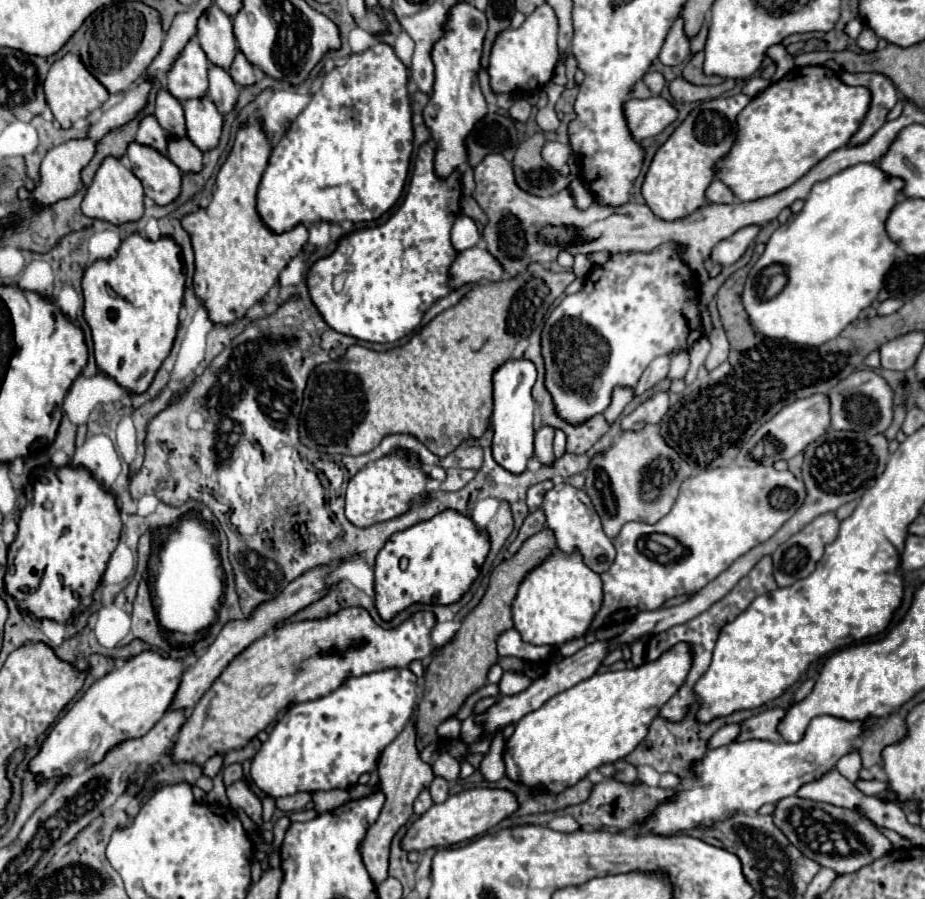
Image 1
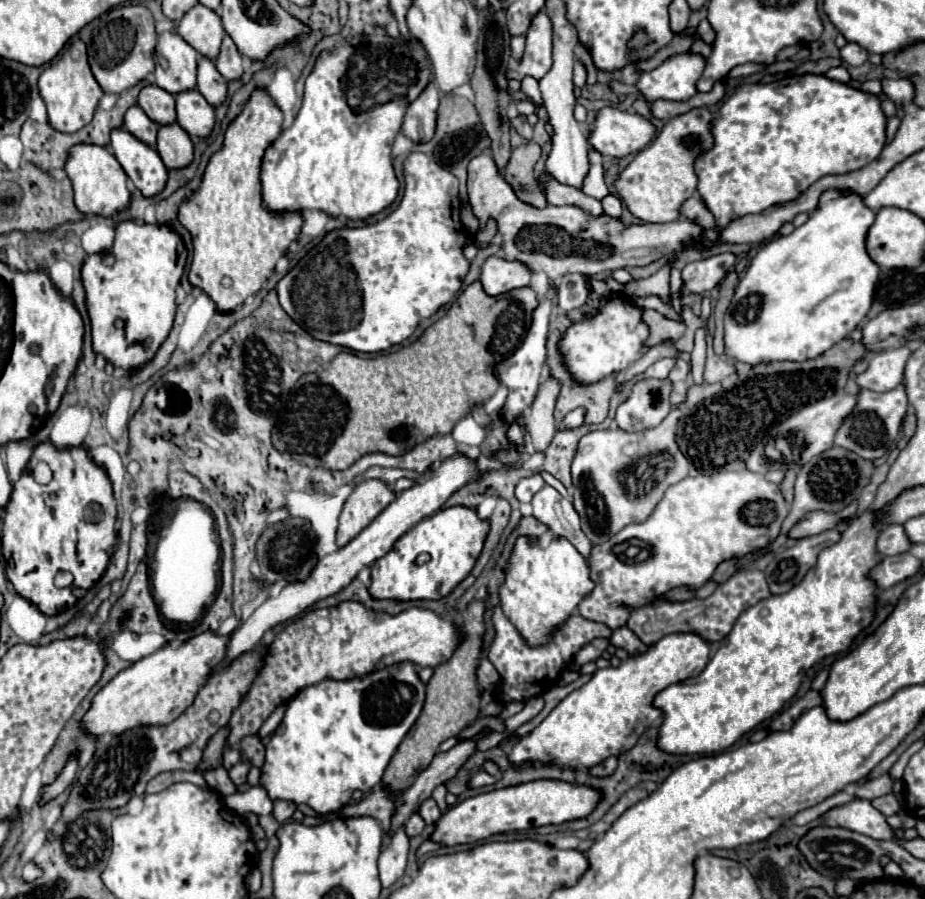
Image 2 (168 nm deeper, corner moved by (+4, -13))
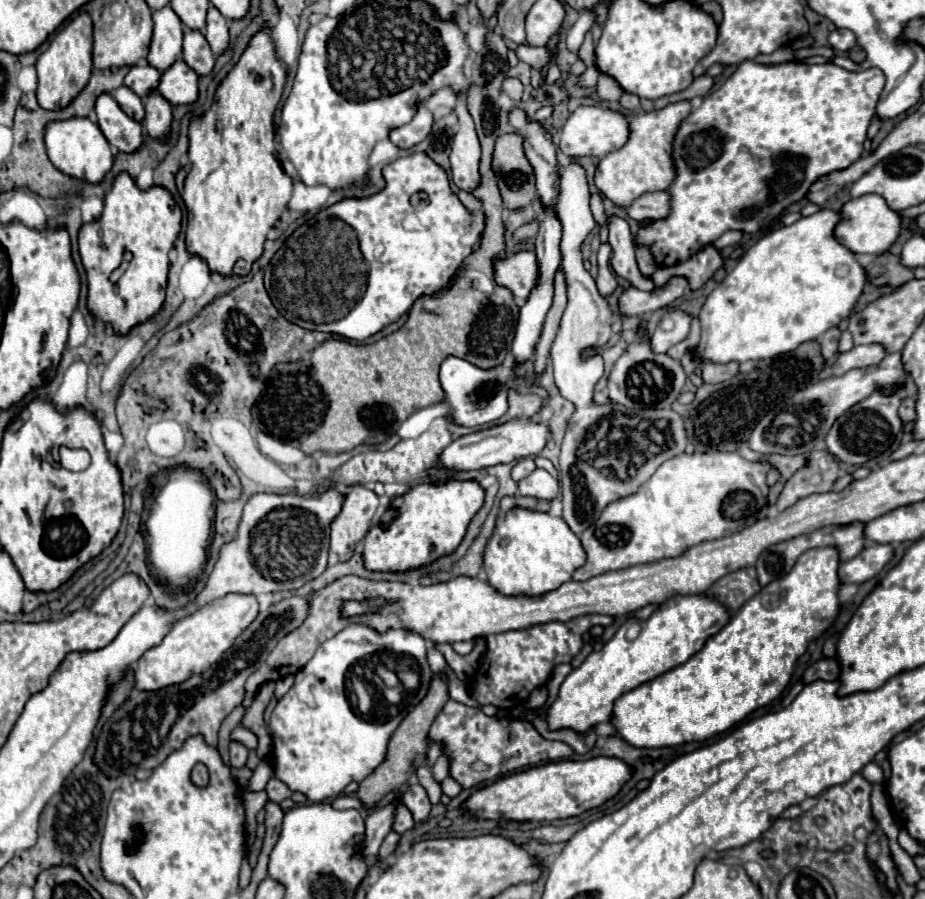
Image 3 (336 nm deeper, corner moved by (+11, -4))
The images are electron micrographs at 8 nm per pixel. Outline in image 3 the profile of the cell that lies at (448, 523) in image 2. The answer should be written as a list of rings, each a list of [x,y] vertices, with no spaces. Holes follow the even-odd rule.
[[[428,480],[420,482],[412,488],[408,488],[404,494],[396,494],[390,500],[390,508],[396,510],[396,516],[390,524],[372,524],[364,538],[364,564],[368,570],[386,570],[386,572],[398,572],[406,568],[416,568],[420,564],[428,564],[432,560],[438,560],[450,552],[456,550],[456,546],[462,542],[466,528],[472,520],[472,516],[480,510],[484,504],[484,488],[476,480]]]

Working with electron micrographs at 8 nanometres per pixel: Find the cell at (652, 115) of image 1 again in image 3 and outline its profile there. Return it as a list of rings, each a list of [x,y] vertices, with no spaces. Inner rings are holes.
[[[580,106],[570,114],[560,134],[560,152],[566,156],[606,156],[608,152],[622,148],[628,140],[628,120],[614,110],[598,108],[598,106]]]

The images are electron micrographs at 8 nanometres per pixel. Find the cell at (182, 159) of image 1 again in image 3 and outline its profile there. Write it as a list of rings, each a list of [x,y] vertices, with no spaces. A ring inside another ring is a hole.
[[[158,90],[150,92],[144,100],[146,116],[144,116],[144,126],[152,138],[164,138],[170,132],[172,124],[172,106],[164,96],[160,96]]]

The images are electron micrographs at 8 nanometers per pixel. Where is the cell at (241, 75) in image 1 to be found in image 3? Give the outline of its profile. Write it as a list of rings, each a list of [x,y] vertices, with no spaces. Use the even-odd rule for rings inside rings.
[[[210,6],[208,14],[206,14],[206,28],[204,28],[204,36],[210,42],[210,48],[214,54],[222,54],[228,48],[228,20],[224,16],[220,16],[220,12]]]

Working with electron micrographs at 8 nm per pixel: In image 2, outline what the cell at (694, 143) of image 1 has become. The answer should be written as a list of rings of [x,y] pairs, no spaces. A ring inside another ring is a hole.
[[[699,107],[671,119],[657,139],[637,153],[637,157],[617,177],[617,191],[637,219],[645,223],[669,223],[679,219],[679,205],[697,191],[695,157],[699,157],[703,149],[713,149],[711,121],[713,115],[707,107]]]

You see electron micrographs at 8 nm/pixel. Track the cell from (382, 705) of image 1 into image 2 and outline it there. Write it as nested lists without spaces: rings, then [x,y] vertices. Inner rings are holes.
[[[399,663],[373,671],[361,679],[353,681],[333,681],[325,679],[299,691],[289,703],[283,721],[275,729],[271,741],[267,743],[265,763],[261,767],[259,785],[267,791],[271,801],[283,799],[293,803],[305,803],[317,813],[331,813],[345,807],[353,791],[371,791],[383,777],[389,759],[399,747],[405,733],[411,729],[421,713],[425,701],[425,685],[421,683],[417,669],[411,663]]]

